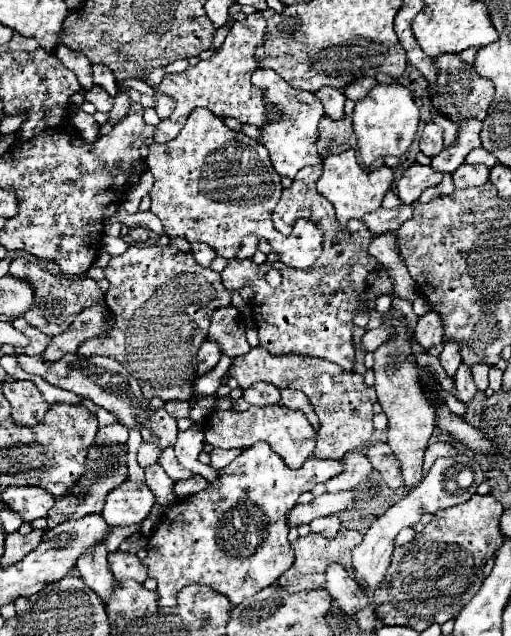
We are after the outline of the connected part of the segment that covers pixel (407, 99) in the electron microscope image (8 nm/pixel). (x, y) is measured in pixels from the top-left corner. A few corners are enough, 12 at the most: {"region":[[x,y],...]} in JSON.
{"region":[[378,84],[352,114],[362,162],[402,156],[420,122],[412,92]]}

